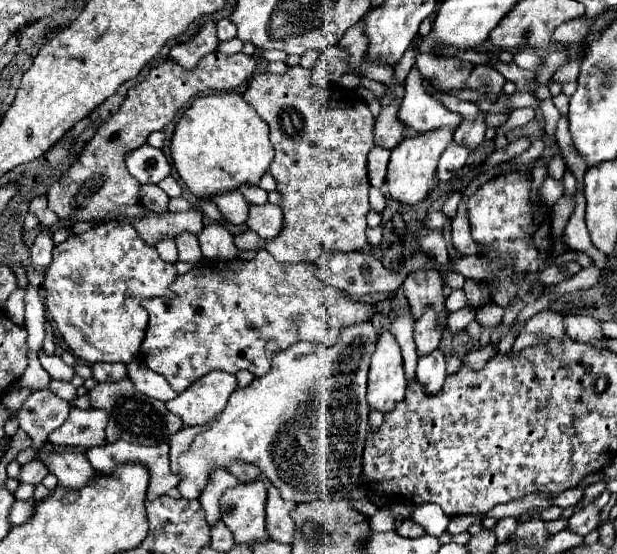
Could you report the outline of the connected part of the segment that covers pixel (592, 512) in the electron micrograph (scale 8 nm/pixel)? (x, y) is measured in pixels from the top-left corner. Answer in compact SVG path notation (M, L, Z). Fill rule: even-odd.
M590 503L584 509L580 509L576 515L570 517L570 531L578 533L578 535L588 535L590 531L594 531L600 523L600 509Z

